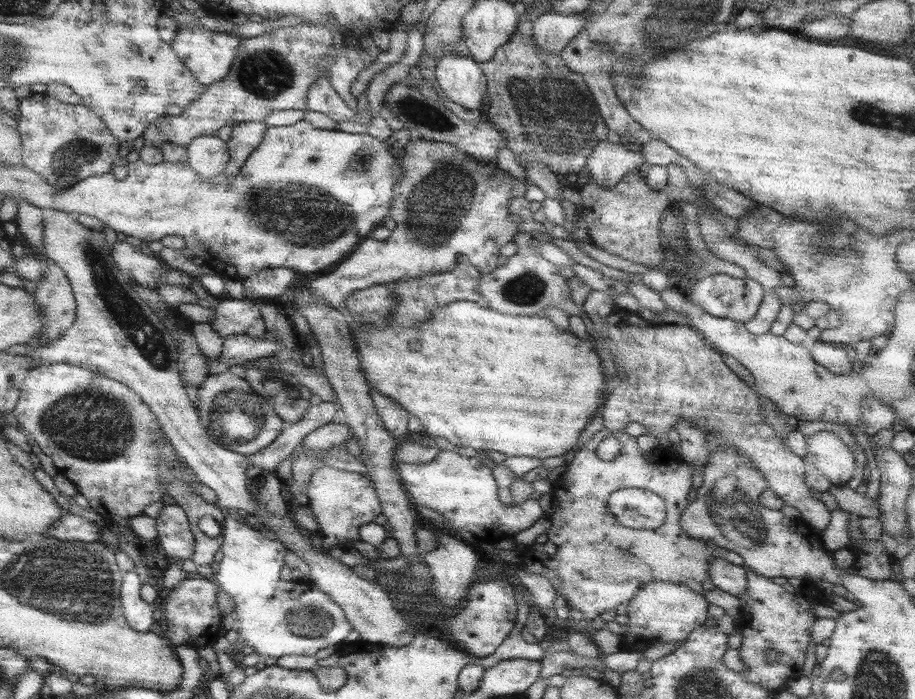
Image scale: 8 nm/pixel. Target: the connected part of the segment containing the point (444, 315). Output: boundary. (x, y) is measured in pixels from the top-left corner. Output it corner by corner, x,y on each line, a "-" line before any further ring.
456,301
451,302
433,312
434,318
428,319
424,326
418,325
416,328
402,328
400,325
387,324
384,329
378,326
364,326
358,331
352,332
353,339
360,357
360,364
365,372
368,384
374,387
378,392
384,394
385,397
396,401
403,406
410,414
416,416
422,423
425,434
432,436
440,436
444,440
448,440
450,444
456,446
465,446
466,448
474,448
480,451
502,452
509,456
528,456
530,458
550,458
550,456
560,456
568,452
574,446
578,446
580,440
580,432
586,428
586,424
594,418
594,414
600,410
600,406
604,404
604,396
609,394
608,380
604,378
602,372
602,362
596,354
594,343
590,340
584,340
572,336
570,332
564,332
558,328
558,336
556,336
556,326
544,318
544,315
534,315
532,318
524,318
524,316
506,316
500,314
491,308
480,308
477,302
472,301

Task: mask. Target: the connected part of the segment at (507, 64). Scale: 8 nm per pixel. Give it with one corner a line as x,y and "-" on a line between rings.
531,20
520,22
509,42
500,46
491,60
480,63
490,98
486,118
506,134
505,146
516,156
532,155
564,179
586,166
593,148
607,139
609,128
598,114
584,79
566,69
560,54
530,49

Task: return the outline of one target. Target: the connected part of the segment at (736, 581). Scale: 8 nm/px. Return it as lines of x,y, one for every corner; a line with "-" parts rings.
712,558
708,568
709,579
714,586
738,598
746,592
748,584
746,573
743,566
730,564
728,560
722,560
722,558

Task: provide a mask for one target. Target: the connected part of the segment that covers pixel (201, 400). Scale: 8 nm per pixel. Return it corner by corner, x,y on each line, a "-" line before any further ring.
222,367
222,371
210,376
199,386
197,390
199,419
207,430
208,436
221,447
240,454
256,454
276,440
286,423
276,414
269,401
255,393
255,390
244,380
236,376
232,371

